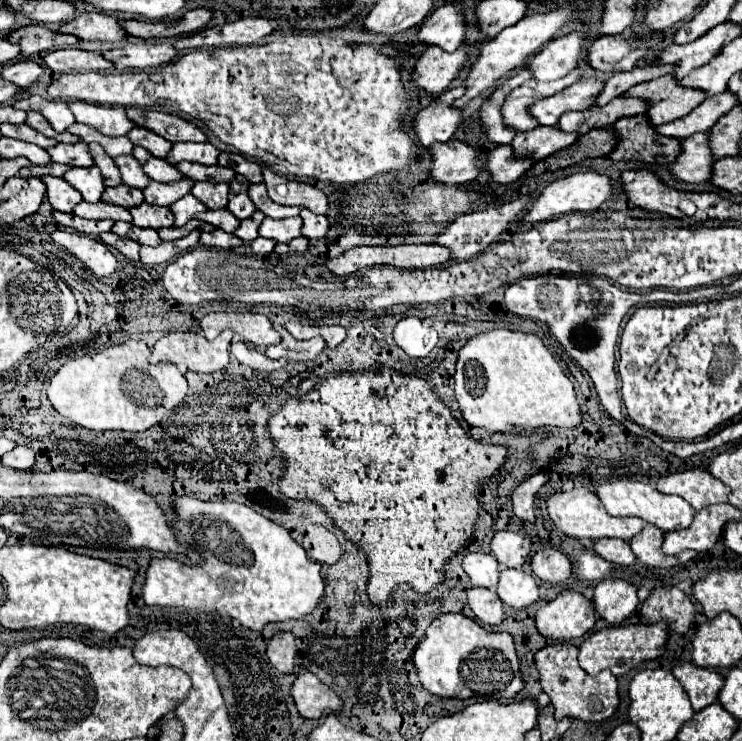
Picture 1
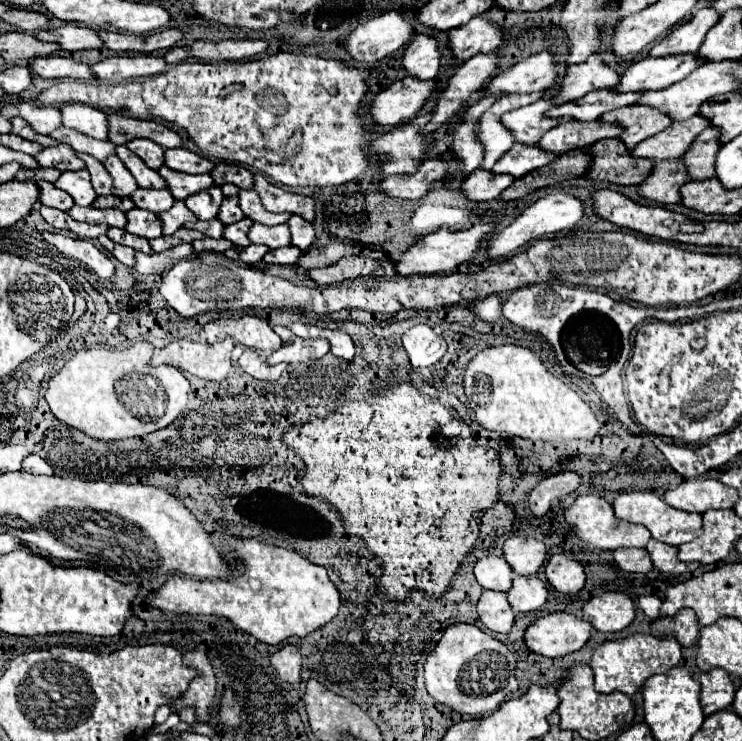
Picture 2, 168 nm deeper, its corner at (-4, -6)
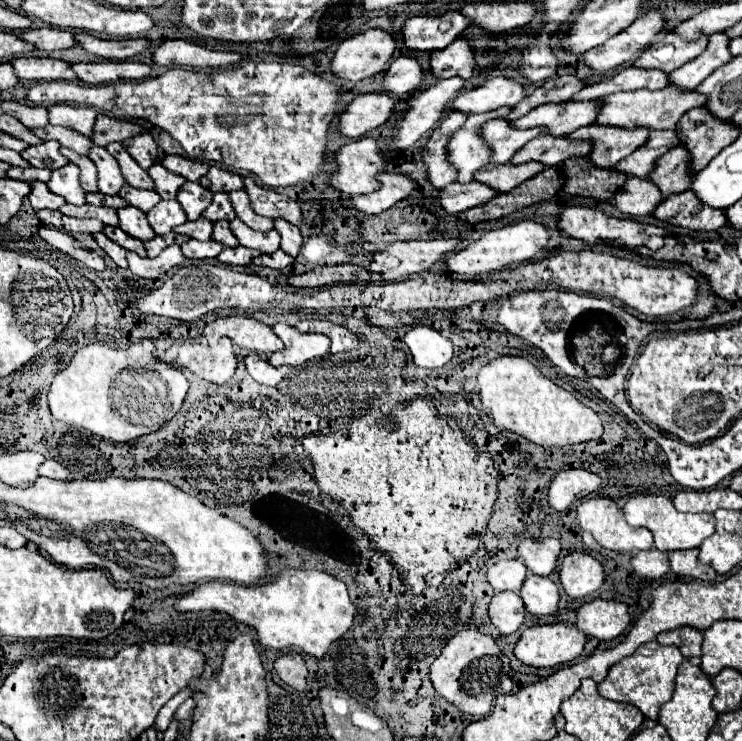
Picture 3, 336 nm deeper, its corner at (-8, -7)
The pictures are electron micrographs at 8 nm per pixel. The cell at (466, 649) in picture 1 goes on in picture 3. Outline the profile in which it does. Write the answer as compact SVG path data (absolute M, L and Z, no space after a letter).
M462 630L450 638L442 654L430 666L430 678L440 696L452 702L462 714L486 716L496 696L512 692L510 664L498 648L496 640L478 630Z

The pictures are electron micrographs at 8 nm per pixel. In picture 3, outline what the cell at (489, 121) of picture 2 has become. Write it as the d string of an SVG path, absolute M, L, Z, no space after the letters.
M498 108L496 112L486 112L486 114L472 114L464 122L460 130L456 130L448 144L446 144L446 154L448 162L456 168L458 176L456 182L466 184L472 180L472 172L476 168L482 168L488 164L488 146L480 140L480 124L492 120L492 118L504 118L510 112L510 108Z

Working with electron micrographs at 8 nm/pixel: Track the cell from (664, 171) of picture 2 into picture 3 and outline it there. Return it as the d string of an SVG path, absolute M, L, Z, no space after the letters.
M636 176L628 178L624 186L614 194L612 204L616 210L630 214L630 216L644 216L650 214L656 204L660 204L664 196L656 192L656 186L650 180L636 180Z

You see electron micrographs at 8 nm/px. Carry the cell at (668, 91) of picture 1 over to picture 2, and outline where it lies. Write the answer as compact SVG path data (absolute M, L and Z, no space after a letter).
M648 105L618 107L618 109L604 113L600 119L610 121L610 123L620 123L624 127L624 133L620 135L620 139L626 143L628 149L636 147L640 141L672 125L672 119L666 113L662 113L656 107L648 107Z

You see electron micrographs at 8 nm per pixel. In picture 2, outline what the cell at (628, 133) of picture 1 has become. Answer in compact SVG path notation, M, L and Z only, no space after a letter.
M602 139L588 149L594 157L586 177L618 185L640 185L652 173L652 159L638 159L620 139Z

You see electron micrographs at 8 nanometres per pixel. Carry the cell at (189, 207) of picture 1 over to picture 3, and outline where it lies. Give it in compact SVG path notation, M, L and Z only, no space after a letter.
M160 200L148 214L148 224L156 234L168 234L174 226L184 224L186 216L176 200Z

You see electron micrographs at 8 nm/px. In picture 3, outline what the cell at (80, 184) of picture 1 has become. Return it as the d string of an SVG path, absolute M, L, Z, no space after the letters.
M66 164L58 170L52 172L50 180L46 182L48 190L62 196L68 204L84 204L84 190L80 186L80 180L78 180L78 166L76 164Z

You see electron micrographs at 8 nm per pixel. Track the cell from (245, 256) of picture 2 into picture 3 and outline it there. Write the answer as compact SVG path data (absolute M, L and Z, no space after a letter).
M238 246L238 248L224 248L216 258L218 258L218 262L228 264L228 266L246 266L258 254L260 254L258 250L250 250L250 248Z

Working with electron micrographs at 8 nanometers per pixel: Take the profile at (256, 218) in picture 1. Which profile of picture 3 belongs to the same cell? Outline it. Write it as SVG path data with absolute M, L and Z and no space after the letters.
M214 222L212 238L218 240L220 244L228 246L228 248L236 248L238 246L238 240L232 236L232 230L228 228L228 222Z

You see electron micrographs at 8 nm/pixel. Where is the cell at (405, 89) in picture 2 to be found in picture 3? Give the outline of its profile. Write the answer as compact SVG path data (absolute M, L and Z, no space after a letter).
M360 94L338 114L338 132L360 138L368 130L382 126L392 116L394 100L388 94Z

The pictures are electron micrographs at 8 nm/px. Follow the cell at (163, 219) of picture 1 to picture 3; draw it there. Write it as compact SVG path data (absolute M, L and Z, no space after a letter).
M132 206L118 210L118 228L122 228L126 234L130 234L142 242L152 240L152 236L154 236L152 228L148 228L146 214L140 212L138 208L132 208Z

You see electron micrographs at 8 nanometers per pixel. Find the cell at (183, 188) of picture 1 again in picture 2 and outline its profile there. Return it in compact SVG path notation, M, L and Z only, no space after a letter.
M138 189L130 197L138 209L146 209L152 213L168 211L176 201L168 189Z

